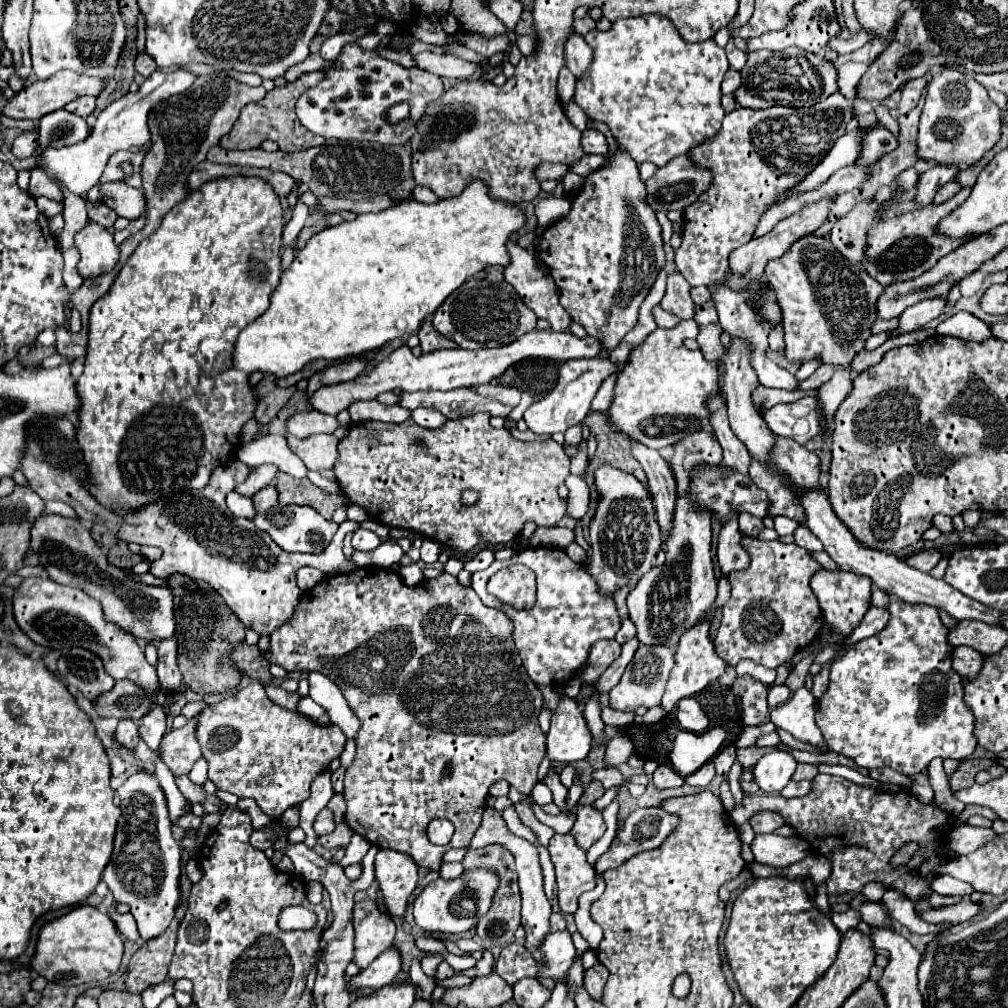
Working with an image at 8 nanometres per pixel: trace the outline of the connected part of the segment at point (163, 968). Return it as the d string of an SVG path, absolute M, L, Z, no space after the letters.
M187 901L179 905L168 929L160 933L158 937L142 943L142 947L134 953L134 957L130 959L130 967L128 967L126 991L142 993L144 989L158 985L168 977L168 965L170 965L174 945L176 945L176 931L187 907Z

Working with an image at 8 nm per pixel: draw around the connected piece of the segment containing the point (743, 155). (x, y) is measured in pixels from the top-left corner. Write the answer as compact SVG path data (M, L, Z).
M836 91L828 99L808 107L774 105L768 109L736 109L724 117L722 129L712 141L706 141L700 145L700 149L692 149L692 153L688 153L696 165L712 169L714 173L708 191L700 195L696 203L684 209L682 245L676 251L676 267L680 273L684 273L692 287L708 285L728 277L728 255L752 239L760 217L772 205L772 197L776 197L776 193L784 193L784 189L792 189L800 177L806 177L846 133L848 123L854 119L854 109L850 105L848 115L844 105L850 105L850 101L840 91Z

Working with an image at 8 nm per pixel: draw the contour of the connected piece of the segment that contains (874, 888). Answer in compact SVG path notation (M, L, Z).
M870 883L870 885L866 885L864 887L864 895L866 895L866 899L868 901L880 901L882 899L882 895L884 895L884 885L880 885L880 883Z

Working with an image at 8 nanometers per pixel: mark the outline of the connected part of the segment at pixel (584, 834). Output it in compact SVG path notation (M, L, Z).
M578 805L578 817L570 835L576 839L580 849L590 849L606 831L606 823L602 819L602 811L594 805Z

